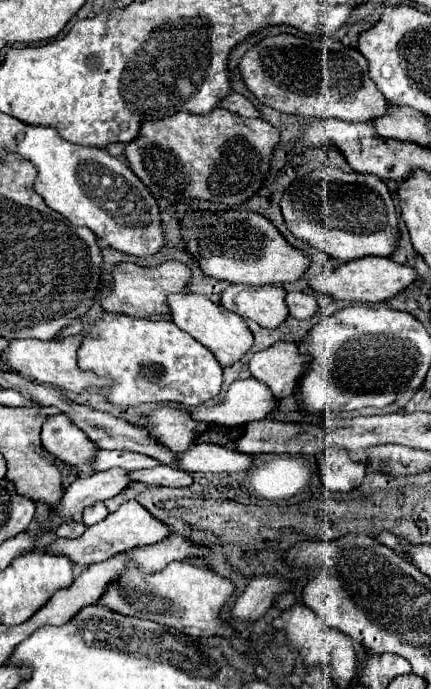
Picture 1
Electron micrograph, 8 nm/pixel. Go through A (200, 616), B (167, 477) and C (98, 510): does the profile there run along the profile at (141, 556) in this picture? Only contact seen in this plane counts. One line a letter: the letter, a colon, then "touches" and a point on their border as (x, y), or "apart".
A: touches (153, 571)
B: apart
C: apart

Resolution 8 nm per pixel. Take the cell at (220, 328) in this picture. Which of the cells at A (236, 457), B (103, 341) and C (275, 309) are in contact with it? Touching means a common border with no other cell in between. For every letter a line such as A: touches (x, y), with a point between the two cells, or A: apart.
A: apart
B: touches (197, 341)
C: touches (232, 311)

